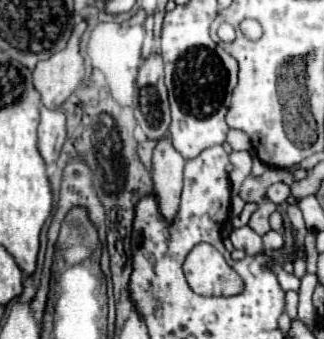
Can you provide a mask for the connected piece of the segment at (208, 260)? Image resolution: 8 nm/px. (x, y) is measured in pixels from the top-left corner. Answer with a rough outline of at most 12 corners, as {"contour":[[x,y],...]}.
{"contour":[[196,245],[184,263],[198,295],[240,295],[242,277],[216,247]]}

